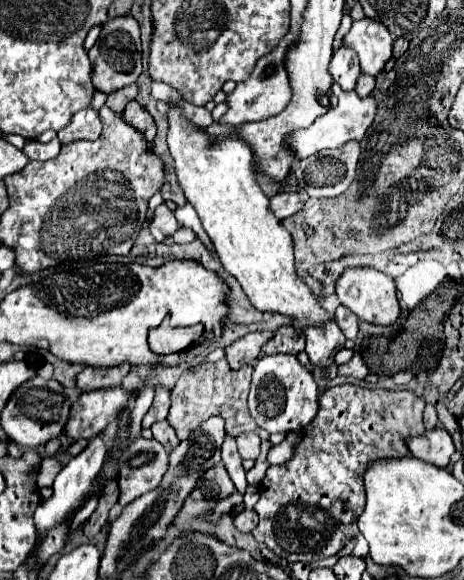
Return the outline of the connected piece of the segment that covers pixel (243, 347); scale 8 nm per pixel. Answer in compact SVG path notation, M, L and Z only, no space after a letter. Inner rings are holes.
M255 331L255 333L247 333L245 337L227 345L225 347L225 357L227 357L229 365L233 369L239 369L243 365L251 365L259 357L259 351L261 351L263 343L271 337L273 337L271 331Z

